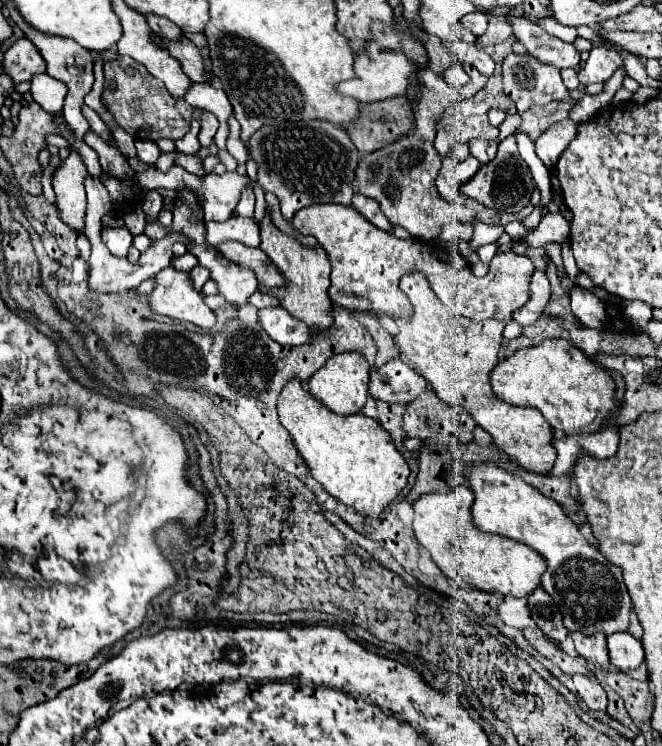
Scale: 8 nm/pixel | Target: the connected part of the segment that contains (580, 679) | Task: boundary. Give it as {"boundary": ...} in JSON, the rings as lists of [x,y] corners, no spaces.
{"boundary":[[[573,675],[573,683],[577,689],[579,701],[589,709],[589,711],[605,711],[607,707],[607,695],[599,681],[595,677],[587,675]]]}

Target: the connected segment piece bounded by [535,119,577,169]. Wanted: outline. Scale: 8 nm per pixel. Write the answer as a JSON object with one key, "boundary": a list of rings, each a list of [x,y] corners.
{"boundary":[[[571,119],[559,121],[555,125],[551,125],[537,141],[535,141],[535,153],[541,157],[541,161],[551,169],[559,155],[567,149],[569,141],[573,141],[573,137],[577,135],[577,123],[573,123]]]}

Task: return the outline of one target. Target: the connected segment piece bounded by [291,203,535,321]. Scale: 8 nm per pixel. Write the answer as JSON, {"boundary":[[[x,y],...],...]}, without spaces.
{"boundary":[[[319,203],[309,205],[295,213],[293,227],[303,235],[313,235],[321,247],[327,251],[331,261],[331,287],[329,297],[335,305],[343,305],[347,309],[359,307],[361,311],[383,311],[385,315],[393,317],[409,317],[411,303],[399,289],[399,279],[409,271],[425,273],[431,289],[439,297],[439,301],[453,313],[465,315],[469,319],[511,319],[511,313],[521,307],[529,299],[529,284],[535,265],[525,255],[515,253],[501,253],[497,255],[491,265],[489,273],[481,279],[471,275],[467,261],[461,255],[449,253],[439,245],[429,241],[411,239],[403,241],[385,233],[371,225],[361,213],[353,207],[337,205],[337,203]]]}

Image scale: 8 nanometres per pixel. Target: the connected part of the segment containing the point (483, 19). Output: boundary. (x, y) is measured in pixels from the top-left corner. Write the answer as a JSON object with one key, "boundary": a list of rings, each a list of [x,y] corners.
{"boundary":[[[475,11],[475,13],[465,15],[465,17],[461,19],[461,23],[463,23],[463,27],[469,29],[475,37],[479,37],[479,35],[483,35],[485,29],[487,29],[487,15]]]}

